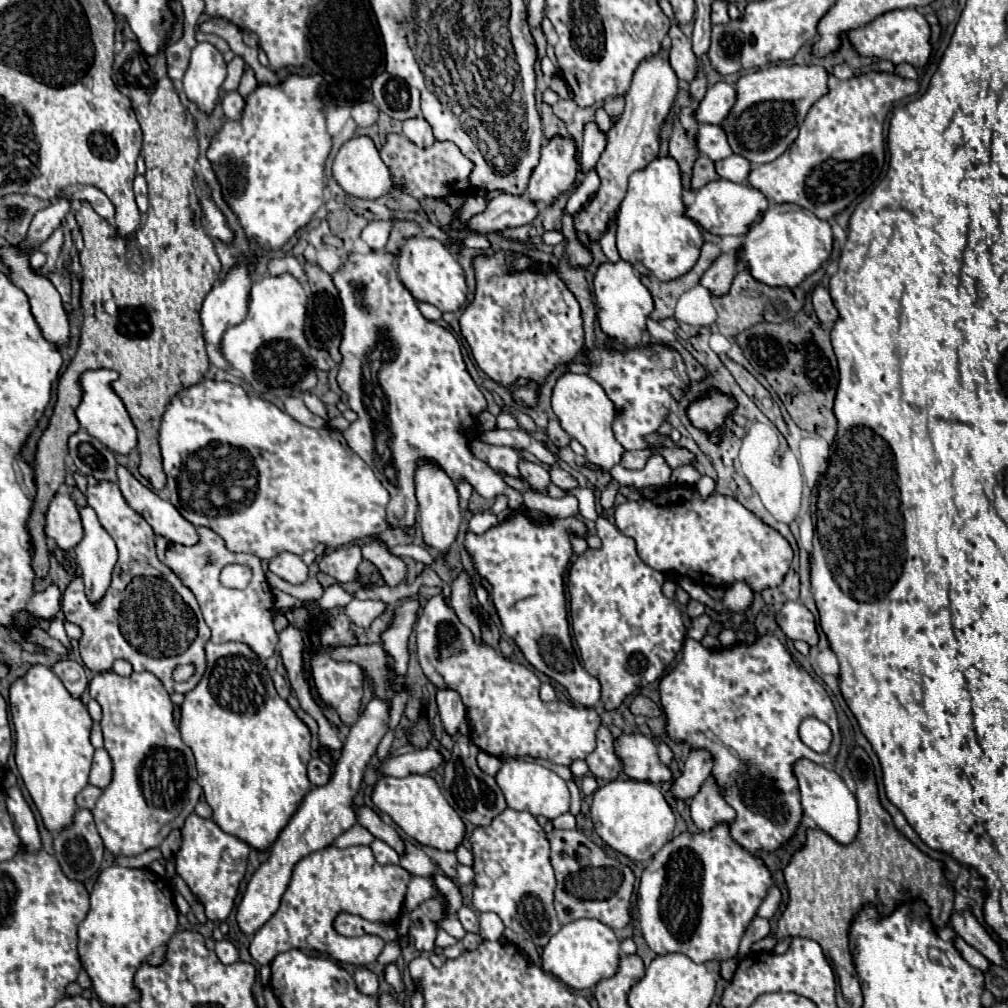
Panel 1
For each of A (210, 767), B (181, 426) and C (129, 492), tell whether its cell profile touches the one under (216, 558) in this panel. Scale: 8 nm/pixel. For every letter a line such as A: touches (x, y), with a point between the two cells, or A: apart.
A: touches (241, 642)
B: touches (227, 547)
C: touches (183, 543)

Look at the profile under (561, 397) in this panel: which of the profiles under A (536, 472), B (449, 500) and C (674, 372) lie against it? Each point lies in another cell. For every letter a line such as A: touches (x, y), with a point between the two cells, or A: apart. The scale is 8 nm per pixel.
A: apart
B: apart
C: touches (603, 390)

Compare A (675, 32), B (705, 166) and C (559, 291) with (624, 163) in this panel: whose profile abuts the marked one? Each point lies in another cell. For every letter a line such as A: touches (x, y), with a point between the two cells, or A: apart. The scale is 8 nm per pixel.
A: touches (670, 66)
B: apart
C: apart

